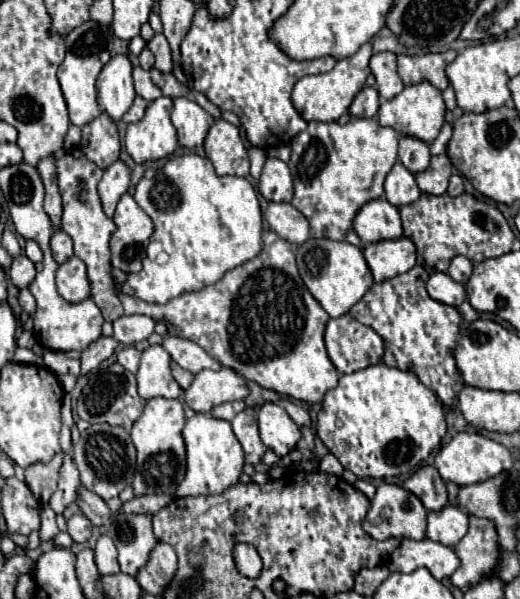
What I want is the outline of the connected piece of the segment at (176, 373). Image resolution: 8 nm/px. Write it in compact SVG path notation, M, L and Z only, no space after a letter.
M175 361L171 363L171 371L173 371L173 377L175 377L175 381L181 385L181 389L187 389L187 387L191 385L191 381L193 381L193 375L191 375L191 373L187 373L185 369L181 369L179 365L175 365Z

